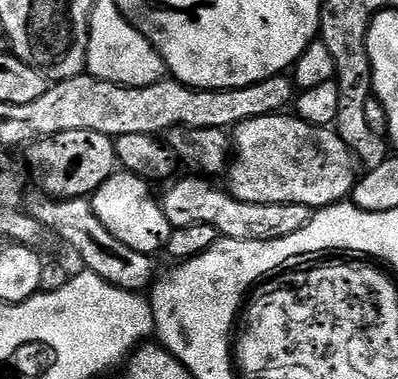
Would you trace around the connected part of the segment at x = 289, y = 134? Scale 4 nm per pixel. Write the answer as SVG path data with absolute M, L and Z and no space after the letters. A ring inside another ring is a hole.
M277 114L243 120L234 129L234 152L235 155L236 152L240 155L240 161L231 165L230 173L232 172L232 180L236 185L231 185L230 191L234 198L242 202L301 204L319 210L347 201L358 179L357 161L346 142L342 142L340 135L331 127L316 128L313 124L307 124L295 114Z

